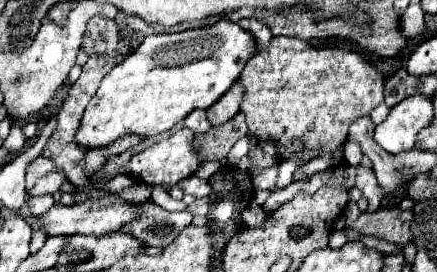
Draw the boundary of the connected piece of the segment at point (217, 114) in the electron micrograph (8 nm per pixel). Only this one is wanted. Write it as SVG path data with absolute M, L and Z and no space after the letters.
M236 82L232 86L232 90L228 90L210 110L206 110L206 118L212 126L220 126L224 122L228 122L232 116L238 114L242 102L242 84Z

